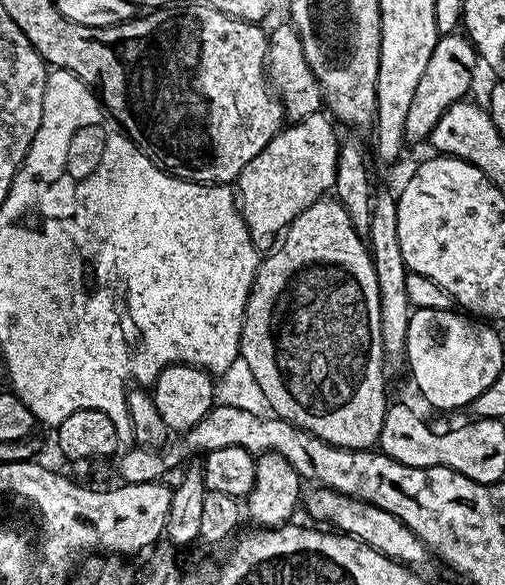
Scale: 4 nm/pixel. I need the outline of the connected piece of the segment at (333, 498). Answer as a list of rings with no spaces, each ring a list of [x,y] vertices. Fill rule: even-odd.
[[[314,488],[314,491],[309,494],[310,491],[304,498],[304,510],[306,506],[307,512],[318,521],[315,523],[325,524],[344,534],[352,534],[364,544],[376,548],[376,552],[397,562],[403,562],[411,568],[422,568],[426,558],[428,559],[426,545],[399,518],[392,516],[392,512],[384,512],[384,508],[376,508],[376,504],[368,504],[358,498],[350,498],[335,490]],[[322,522],[327,522],[327,524]]]

